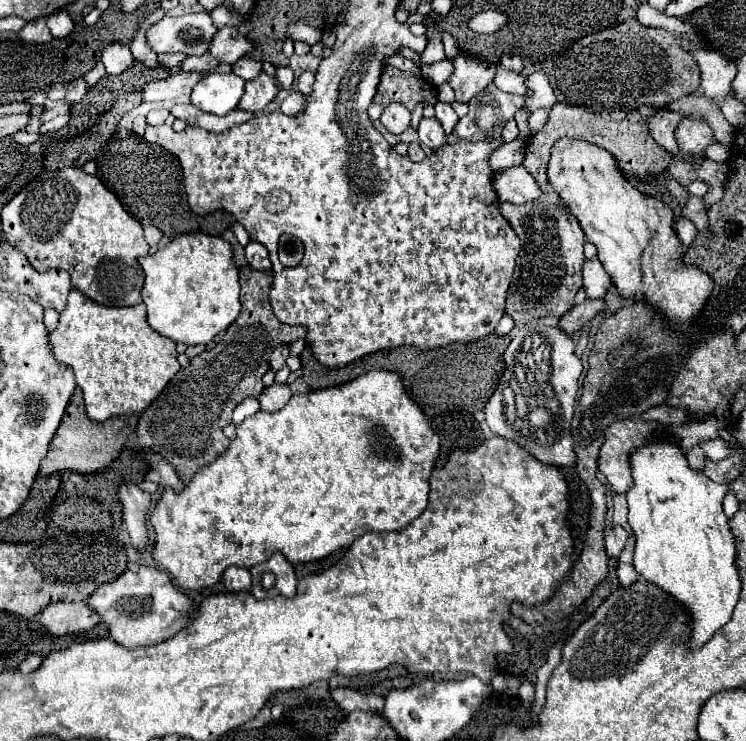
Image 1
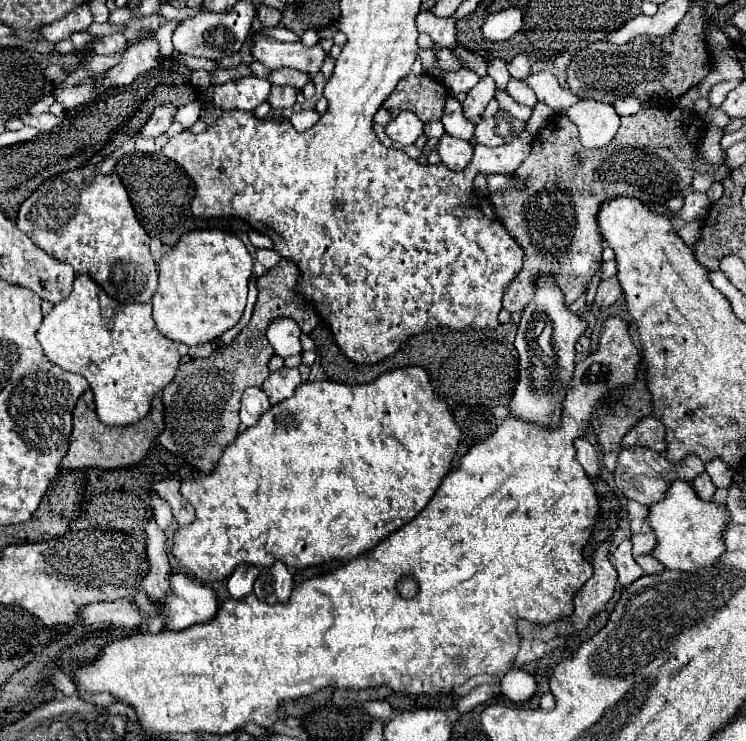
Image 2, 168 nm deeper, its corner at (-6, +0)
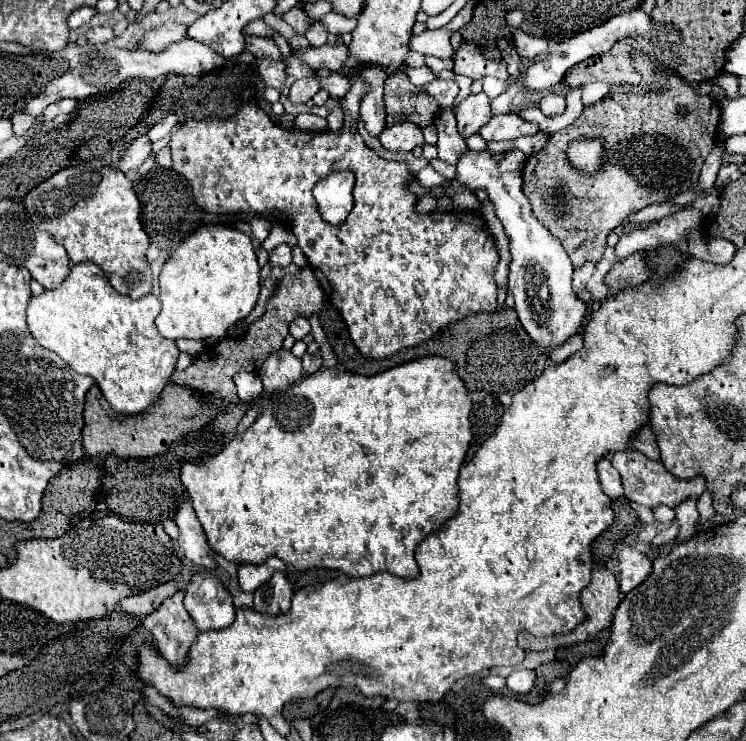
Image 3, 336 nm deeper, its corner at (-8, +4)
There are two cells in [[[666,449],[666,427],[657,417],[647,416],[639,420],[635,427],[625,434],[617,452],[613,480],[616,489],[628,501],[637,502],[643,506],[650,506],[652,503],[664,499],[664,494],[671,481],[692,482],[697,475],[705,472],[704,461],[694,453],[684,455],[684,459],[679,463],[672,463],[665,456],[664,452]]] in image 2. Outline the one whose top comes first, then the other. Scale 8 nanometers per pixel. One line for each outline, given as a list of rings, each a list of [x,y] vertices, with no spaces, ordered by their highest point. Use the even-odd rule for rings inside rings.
[[[652,416],[639,420],[635,427],[625,434],[620,448],[632,447],[633,445],[641,445],[657,452],[665,452],[667,441],[666,427],[664,427],[663,422]]]
[[[633,445],[632,447],[622,447],[618,450],[613,480],[616,489],[628,501],[637,502],[643,506],[650,506],[652,503],[664,499],[664,494],[671,481],[692,482],[697,475],[703,474],[703,472],[705,472],[704,461],[694,453],[684,455],[684,459],[679,463],[672,463],[667,460],[664,452],[657,452],[641,445]]]

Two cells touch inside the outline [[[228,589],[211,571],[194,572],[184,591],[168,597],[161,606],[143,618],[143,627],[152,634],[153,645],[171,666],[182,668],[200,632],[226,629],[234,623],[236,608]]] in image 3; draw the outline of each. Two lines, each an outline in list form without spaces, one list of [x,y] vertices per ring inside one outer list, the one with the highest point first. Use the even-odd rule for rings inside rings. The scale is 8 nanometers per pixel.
[[[211,571],[194,572],[184,590],[184,607],[200,632],[226,629],[234,623],[236,608],[228,589]]]
[[[178,591],[172,597],[168,597],[159,608],[144,616],[143,627],[152,634],[153,645],[171,666],[176,668],[186,666],[186,662],[189,661],[190,648],[198,638],[200,630],[184,607],[184,591]]]

